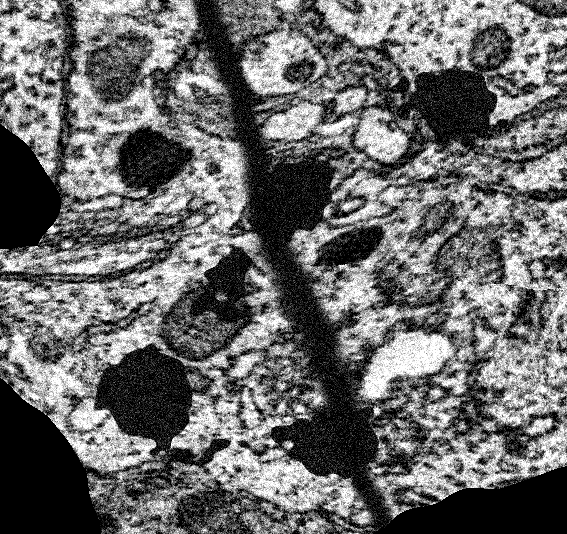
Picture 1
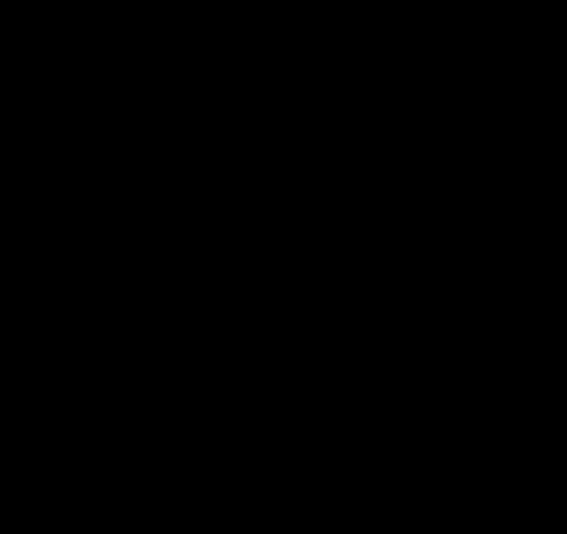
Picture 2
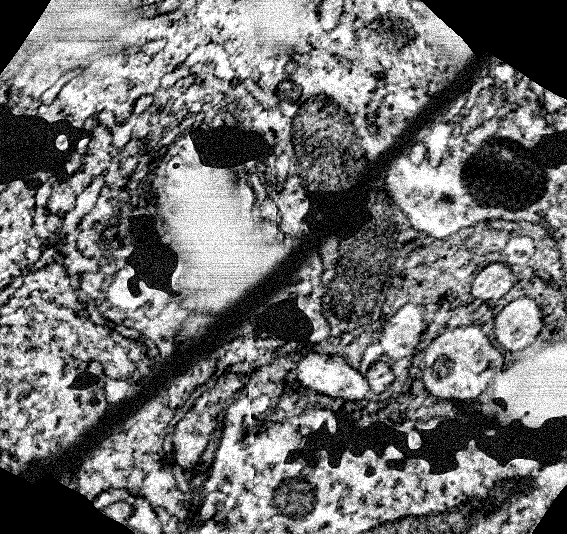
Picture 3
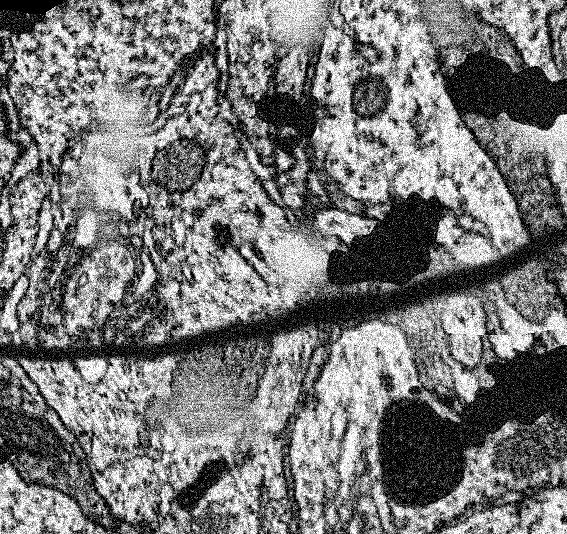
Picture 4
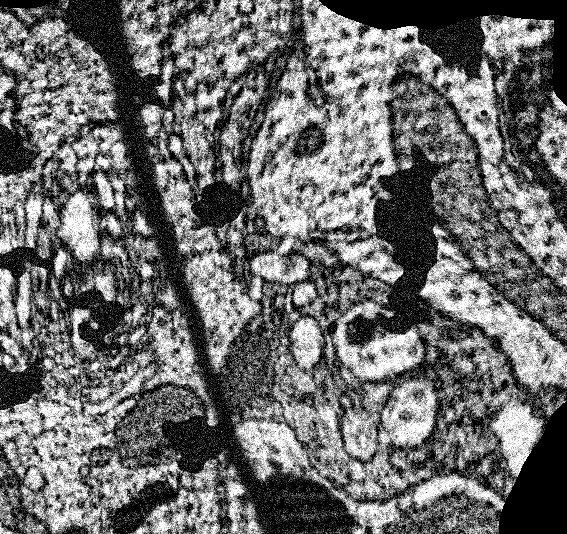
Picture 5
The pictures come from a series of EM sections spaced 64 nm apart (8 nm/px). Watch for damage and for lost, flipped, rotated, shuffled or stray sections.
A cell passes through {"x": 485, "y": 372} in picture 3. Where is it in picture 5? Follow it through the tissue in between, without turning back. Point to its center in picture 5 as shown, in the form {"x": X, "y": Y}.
{"x": 375, "y": 343}

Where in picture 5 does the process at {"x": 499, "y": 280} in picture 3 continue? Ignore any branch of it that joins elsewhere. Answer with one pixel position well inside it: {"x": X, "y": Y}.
{"x": 359, "y": 430}

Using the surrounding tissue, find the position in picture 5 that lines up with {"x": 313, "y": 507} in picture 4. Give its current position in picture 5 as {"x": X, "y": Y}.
{"x": 245, "y": 530}

